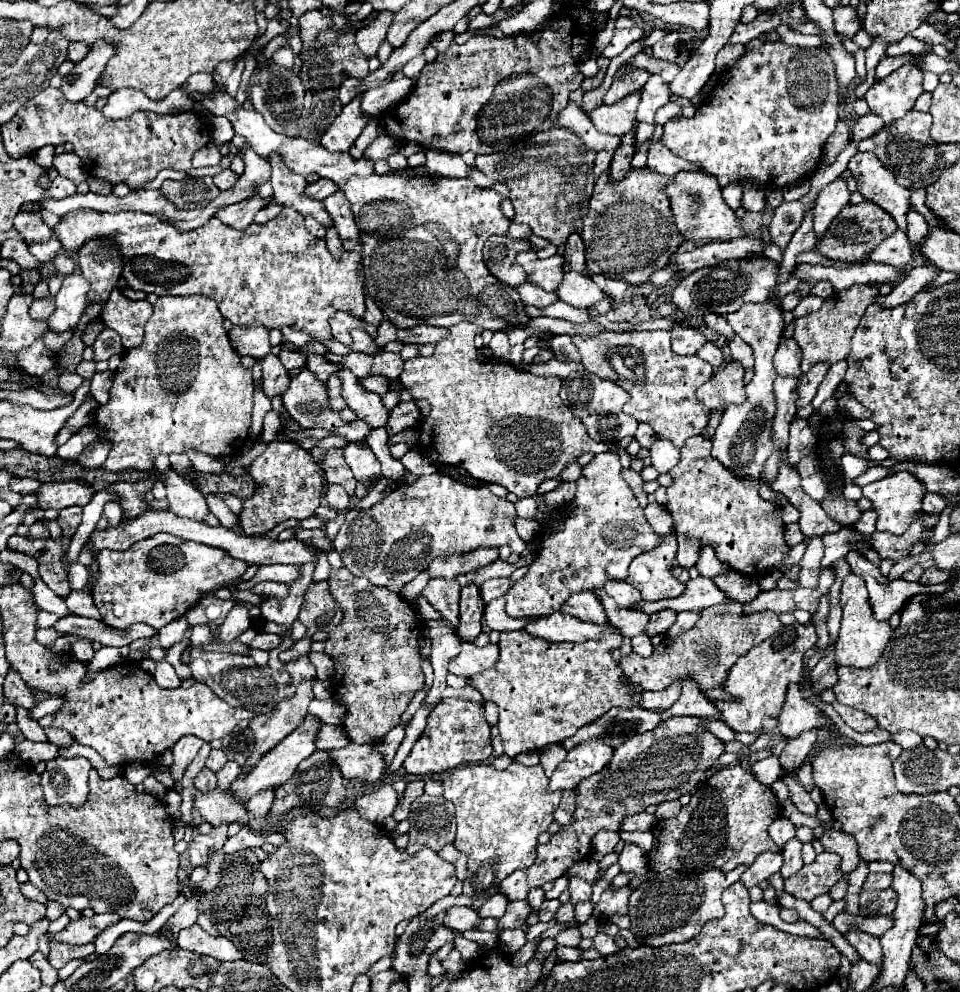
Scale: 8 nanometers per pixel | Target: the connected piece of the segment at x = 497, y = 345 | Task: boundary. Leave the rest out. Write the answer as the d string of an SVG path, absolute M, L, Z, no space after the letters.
M497 332L493 336L493 340L489 342L489 348L493 352L493 356L499 360L499 362L509 362L509 342L507 342L507 336L505 332Z

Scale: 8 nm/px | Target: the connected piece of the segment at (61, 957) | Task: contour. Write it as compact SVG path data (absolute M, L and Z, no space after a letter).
M51 942L49 944L49 964L53 968L63 968L69 960L75 958L85 958L91 952L95 952L95 944L83 944L83 946L75 946L75 944L65 944L65 942Z

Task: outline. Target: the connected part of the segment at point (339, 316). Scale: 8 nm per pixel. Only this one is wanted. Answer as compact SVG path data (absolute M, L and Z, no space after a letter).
M337 312L331 320L329 320L329 326L331 326L331 334L335 340L339 340L341 344L345 346L351 346L353 338L349 336L349 328L361 328L363 330L363 322L359 318L353 318L349 316L347 312Z

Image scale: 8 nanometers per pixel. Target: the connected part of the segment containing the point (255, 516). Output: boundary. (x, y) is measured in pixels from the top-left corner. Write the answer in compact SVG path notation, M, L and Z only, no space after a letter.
M275 440L267 450L249 466L249 474L257 488L251 498L243 500L241 526L247 534L265 534L285 520L305 520L315 514L323 498L323 470L313 462L297 442Z

